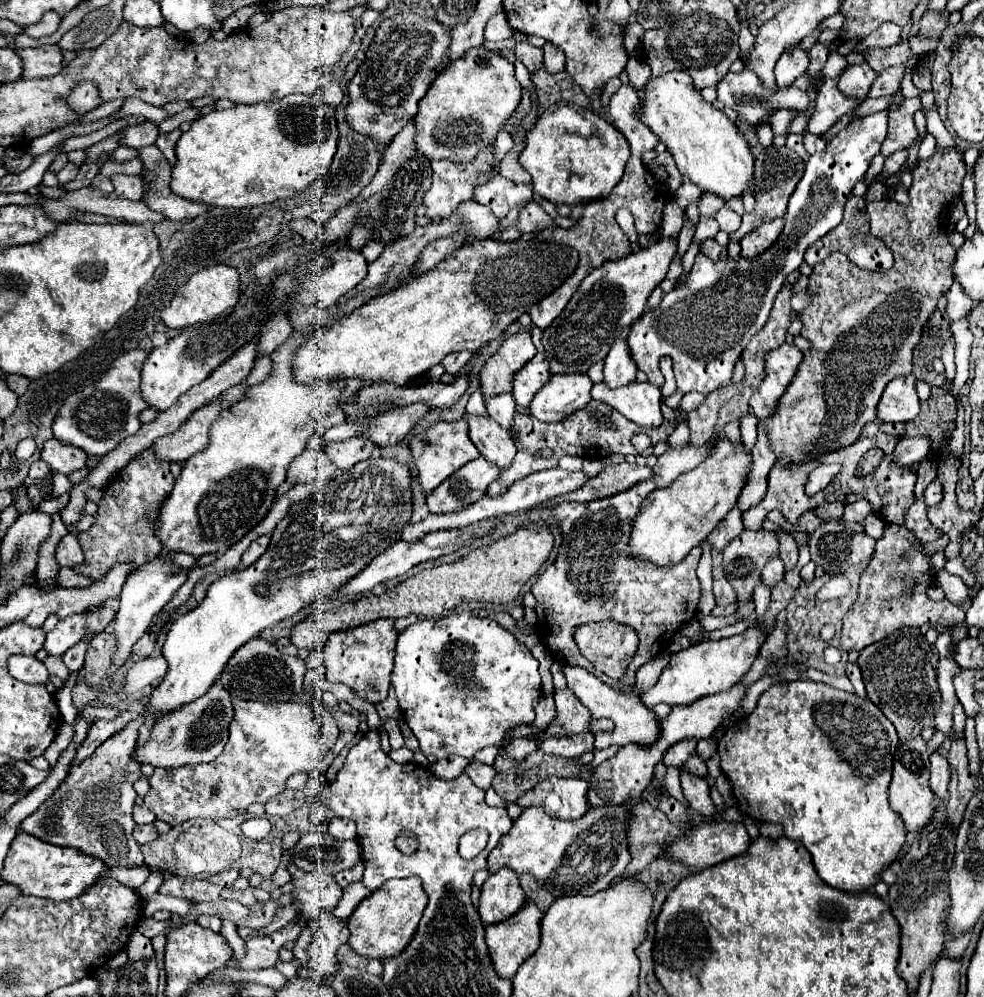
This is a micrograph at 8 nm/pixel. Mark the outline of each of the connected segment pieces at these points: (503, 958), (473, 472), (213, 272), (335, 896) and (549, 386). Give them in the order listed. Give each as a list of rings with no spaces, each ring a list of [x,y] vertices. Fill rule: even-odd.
[[[528,901],[520,913],[516,913],[514,917],[502,921],[502,923],[494,923],[484,927],[486,935],[486,945],[488,945],[488,955],[492,959],[494,971],[496,975],[500,975],[500,979],[512,979],[518,971],[518,967],[538,949],[540,945],[540,919],[544,913],[540,913],[540,909]]]
[[[484,457],[476,459],[476,463],[468,463],[468,467],[460,467],[452,479],[446,479],[428,495],[426,503],[430,513],[462,511],[464,507],[476,503],[498,475],[500,469]]]
[[[212,265],[208,269],[196,271],[182,287],[176,289],[170,305],[162,311],[162,321],[170,329],[182,329],[188,325],[198,325],[216,319],[220,313],[232,311],[240,299],[240,275],[234,267]]]
[[[294,863],[288,865],[288,873],[294,881],[294,901],[298,903],[298,915],[306,921],[316,919],[318,915],[332,911],[340,897],[342,887],[336,883],[334,875],[302,871]]]
[[[552,375],[530,401],[530,413],[546,423],[556,423],[586,407],[590,401],[592,381],[588,375]]]

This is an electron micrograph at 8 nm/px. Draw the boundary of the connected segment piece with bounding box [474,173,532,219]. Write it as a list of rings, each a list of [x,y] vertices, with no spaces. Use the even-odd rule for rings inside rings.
[[[492,173],[492,179],[474,191],[474,199],[492,209],[492,213],[502,219],[506,213],[518,205],[532,201],[532,187],[518,185],[504,179],[500,173]]]

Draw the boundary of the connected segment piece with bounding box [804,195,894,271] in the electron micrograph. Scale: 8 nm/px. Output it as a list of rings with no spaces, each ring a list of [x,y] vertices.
[[[850,195],[846,207],[844,207],[844,219],[840,223],[840,227],[834,227],[832,231],[828,231],[828,235],[824,235],[824,239],[820,239],[820,243],[814,243],[812,247],[808,247],[804,259],[810,267],[814,267],[816,263],[820,263],[822,259],[826,259],[830,253],[834,251],[842,251],[850,261],[854,261],[858,267],[868,269],[868,271],[886,271],[892,267],[894,257],[892,251],[888,251],[888,247],[884,247],[884,243],[880,243],[880,239],[874,239],[872,235],[868,235],[868,213],[866,213],[866,201],[864,197],[854,197]]]

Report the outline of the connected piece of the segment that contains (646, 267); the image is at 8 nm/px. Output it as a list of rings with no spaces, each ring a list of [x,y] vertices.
[[[662,237],[638,253],[630,253],[618,261],[608,261],[592,271],[572,295],[562,315],[554,319],[542,335],[552,373],[586,373],[596,361],[602,361],[612,343],[642,315],[650,293],[666,277],[676,253],[678,239]]]

